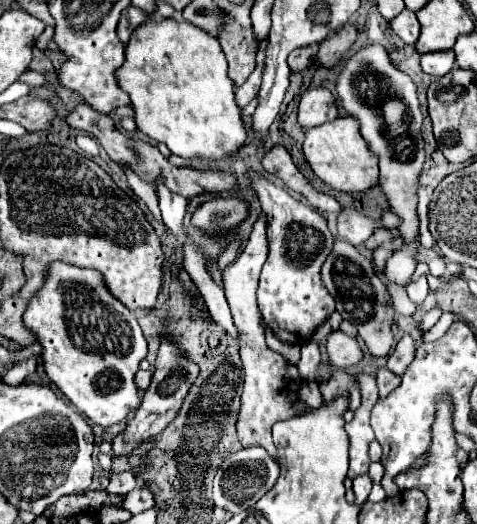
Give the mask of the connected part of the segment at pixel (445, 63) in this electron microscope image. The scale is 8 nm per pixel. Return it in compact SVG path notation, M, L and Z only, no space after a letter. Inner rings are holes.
M442 50L442 52L420 54L420 66L430 76L444 76L454 66L454 52Z

